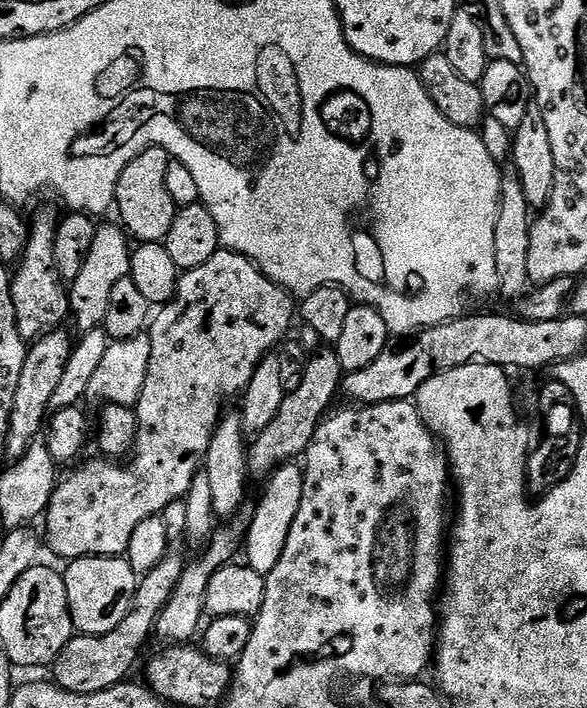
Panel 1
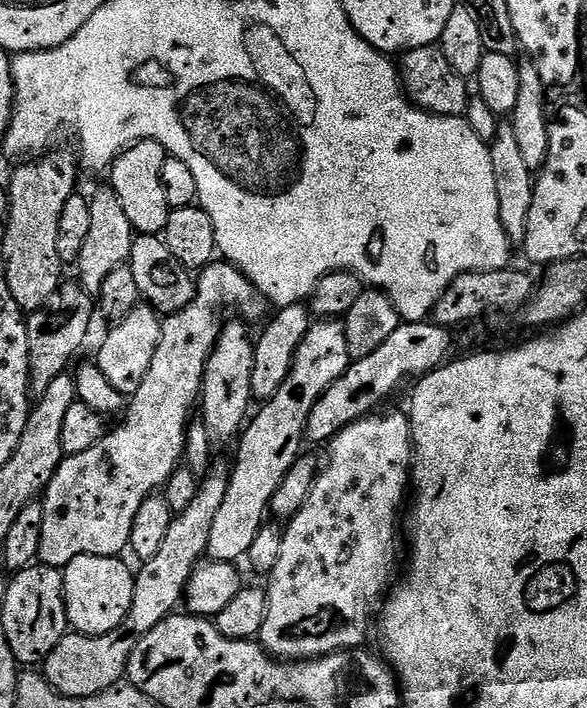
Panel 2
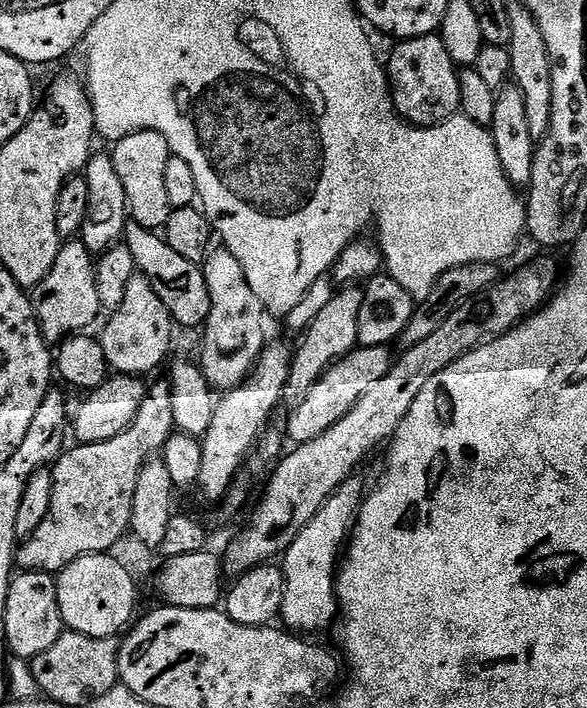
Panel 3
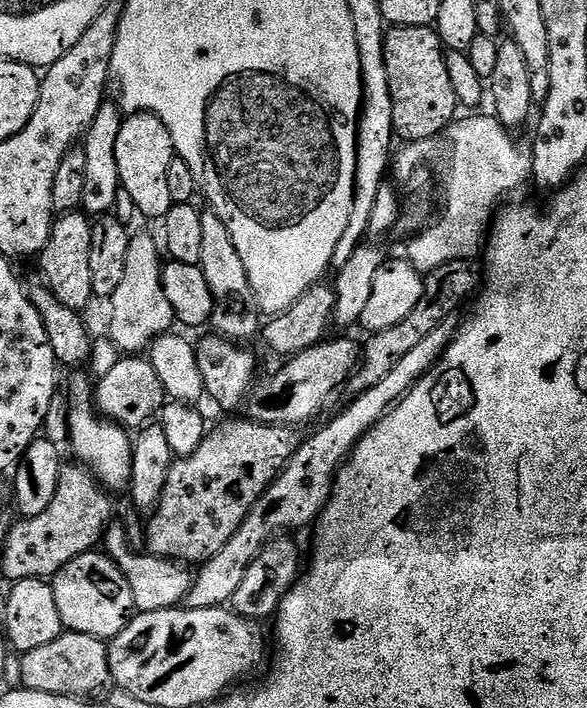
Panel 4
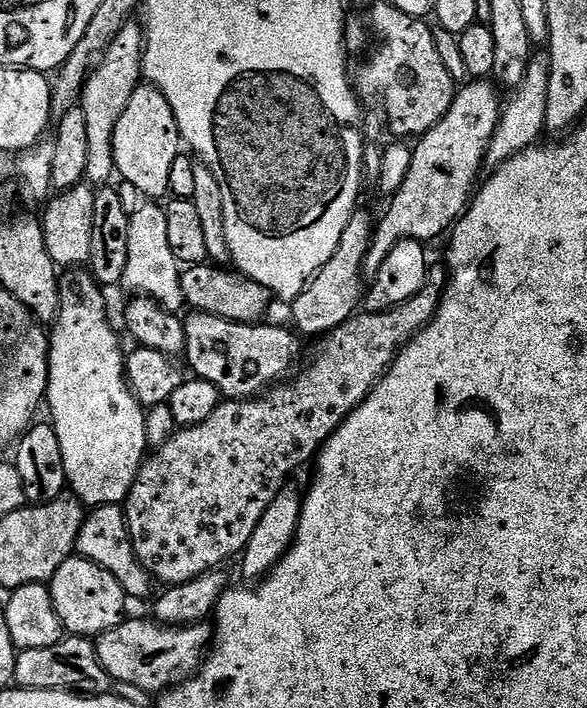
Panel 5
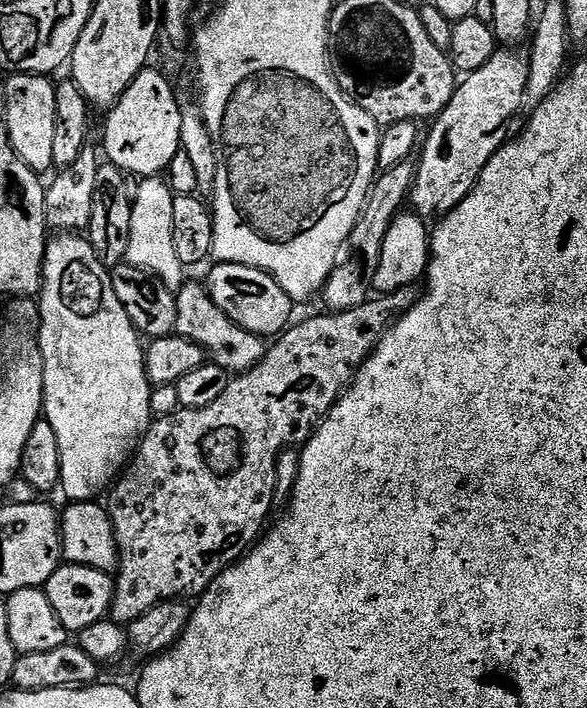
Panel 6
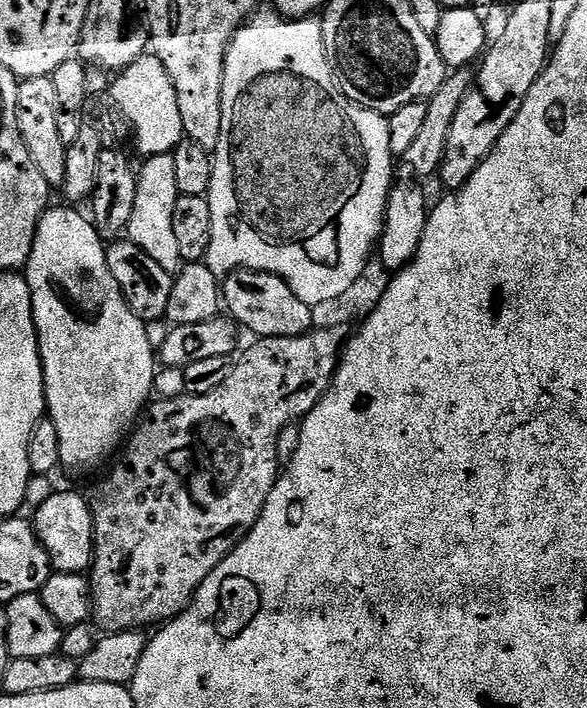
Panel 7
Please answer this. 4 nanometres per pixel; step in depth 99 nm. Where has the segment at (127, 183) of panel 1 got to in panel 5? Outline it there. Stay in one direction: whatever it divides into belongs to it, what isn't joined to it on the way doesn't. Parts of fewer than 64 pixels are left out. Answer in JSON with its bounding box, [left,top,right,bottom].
[114,83,181,201]

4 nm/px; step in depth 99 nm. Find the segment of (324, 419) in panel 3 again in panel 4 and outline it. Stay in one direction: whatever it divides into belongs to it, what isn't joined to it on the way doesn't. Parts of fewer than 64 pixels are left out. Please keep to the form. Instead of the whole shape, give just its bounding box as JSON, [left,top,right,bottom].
[247,338,362,426]

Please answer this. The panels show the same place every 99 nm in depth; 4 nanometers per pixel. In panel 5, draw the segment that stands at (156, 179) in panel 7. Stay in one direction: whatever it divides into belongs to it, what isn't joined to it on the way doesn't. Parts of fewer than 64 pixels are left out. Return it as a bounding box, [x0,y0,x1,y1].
[123,202,185,313]

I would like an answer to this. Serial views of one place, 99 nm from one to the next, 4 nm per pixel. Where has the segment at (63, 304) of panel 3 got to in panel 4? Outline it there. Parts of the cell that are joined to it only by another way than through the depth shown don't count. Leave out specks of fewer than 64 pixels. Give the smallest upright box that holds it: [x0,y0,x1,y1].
[38,211,93,310]

